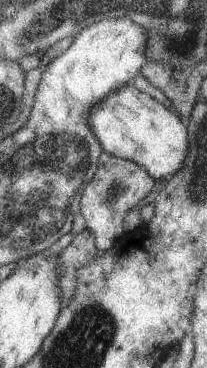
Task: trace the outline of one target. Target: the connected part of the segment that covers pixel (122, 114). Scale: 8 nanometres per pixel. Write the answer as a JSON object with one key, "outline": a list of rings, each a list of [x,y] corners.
{"outline":[[[131,83],[109,92],[95,104],[86,117],[87,125],[106,151],[140,165],[155,181],[169,177],[182,168],[188,146],[186,124]]]}

